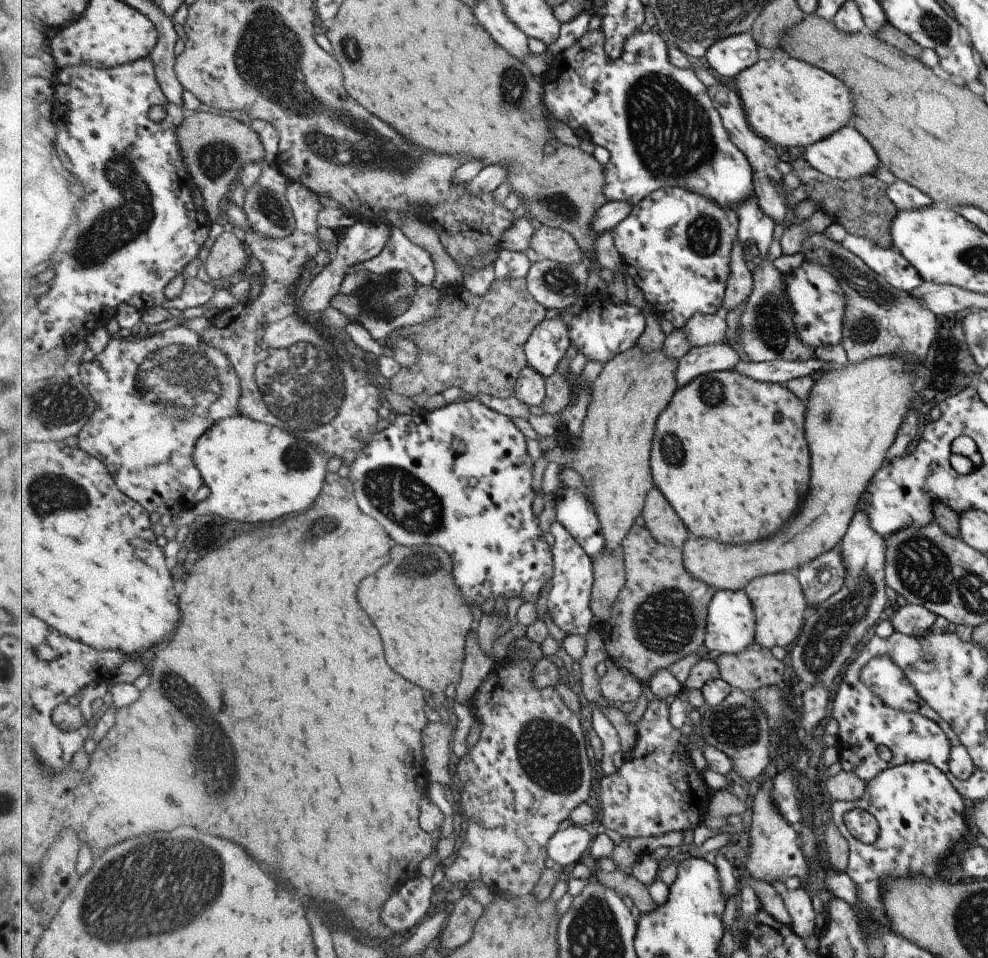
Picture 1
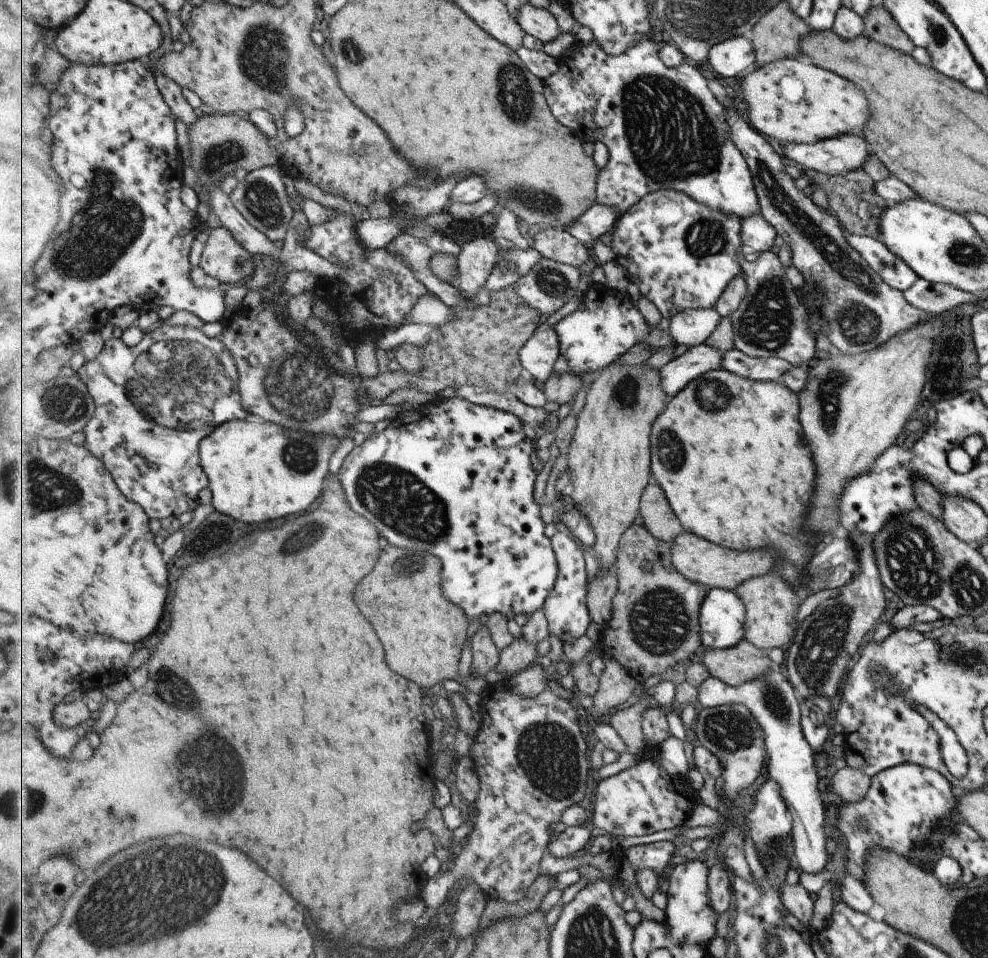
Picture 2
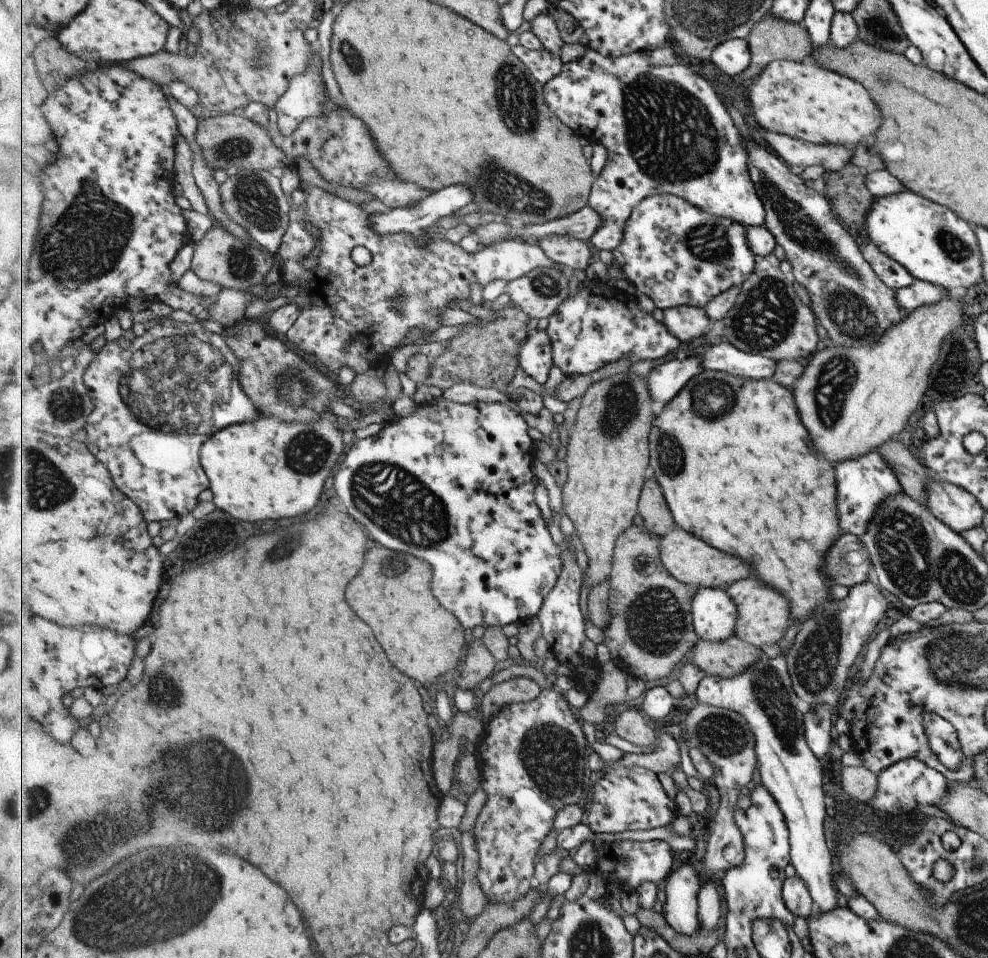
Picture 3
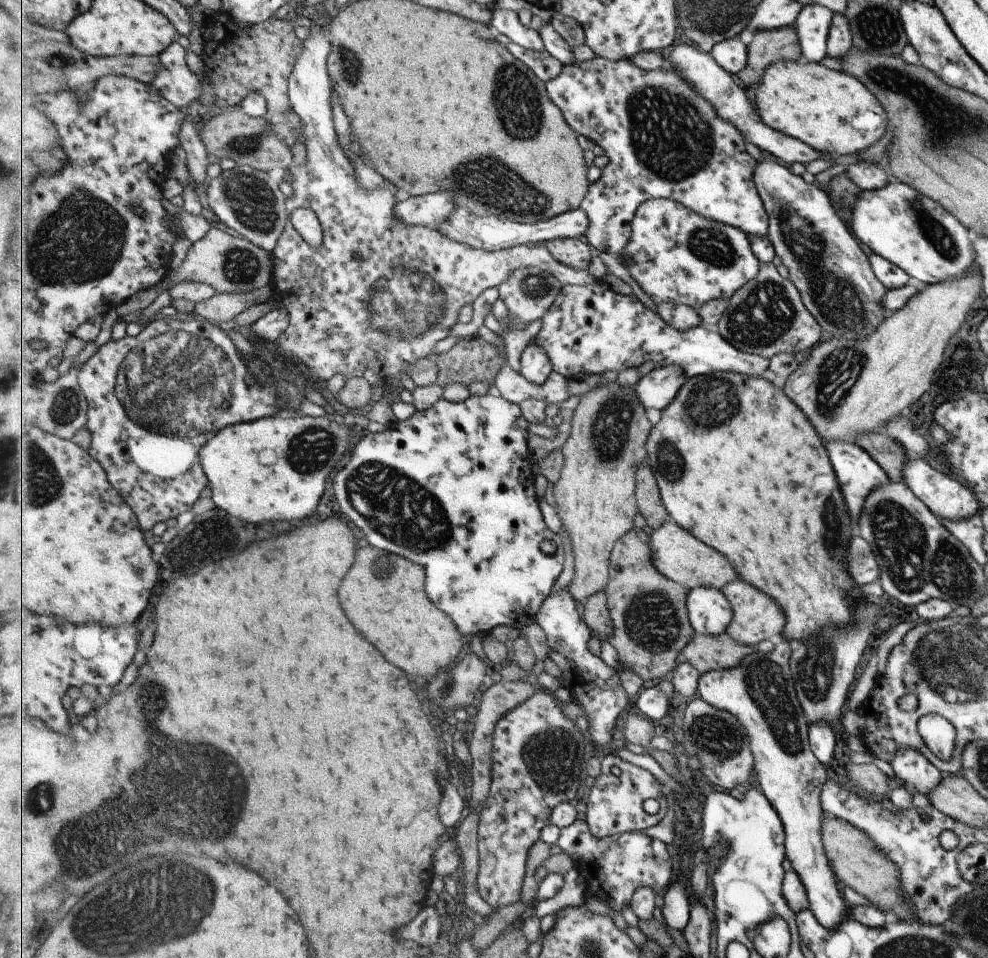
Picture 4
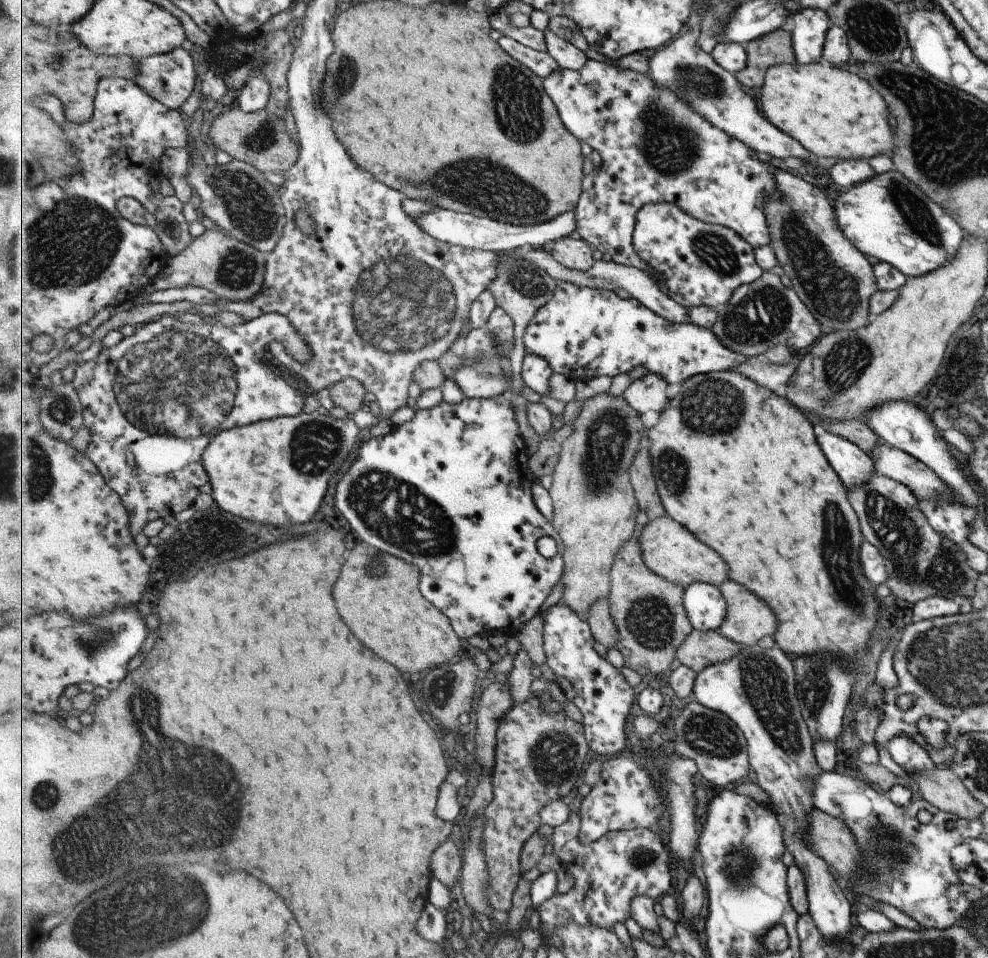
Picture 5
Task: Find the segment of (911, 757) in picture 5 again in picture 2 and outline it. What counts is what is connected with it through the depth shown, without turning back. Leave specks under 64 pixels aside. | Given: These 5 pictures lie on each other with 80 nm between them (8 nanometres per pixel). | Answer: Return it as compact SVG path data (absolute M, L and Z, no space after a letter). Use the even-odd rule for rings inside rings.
M913 706L917 713L927 720L927 724L935 730L935 734L939 736L939 754L941 760L945 764L946 770L954 778L963 778L967 772L967 756L963 748L959 745L953 730L940 720L933 712L930 712L923 706ZM903 762L875 774L863 799L855 803L842 802L842 806L837 807L837 817L831 822L846 844L845 874L863 883L863 860L871 846L879 846L916 861L918 851L914 847L926 845L934 826L946 821L945 814L953 814L955 798L949 782L928 767Z

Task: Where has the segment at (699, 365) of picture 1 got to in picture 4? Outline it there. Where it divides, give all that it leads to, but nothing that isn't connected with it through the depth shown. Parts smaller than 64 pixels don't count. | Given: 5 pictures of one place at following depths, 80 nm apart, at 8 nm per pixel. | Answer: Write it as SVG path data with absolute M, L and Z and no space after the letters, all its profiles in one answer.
M681 366L656 367L635 386L635 392L646 409L665 411L679 395L688 380Z

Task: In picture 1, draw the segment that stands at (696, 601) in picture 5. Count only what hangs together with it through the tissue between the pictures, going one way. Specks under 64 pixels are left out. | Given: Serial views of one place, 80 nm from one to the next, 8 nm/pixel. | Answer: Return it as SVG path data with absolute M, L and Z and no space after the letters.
M718 589L709 606L704 646L711 652L739 654L757 643L755 636L757 636L757 618L753 612L753 602L745 589L739 591Z

